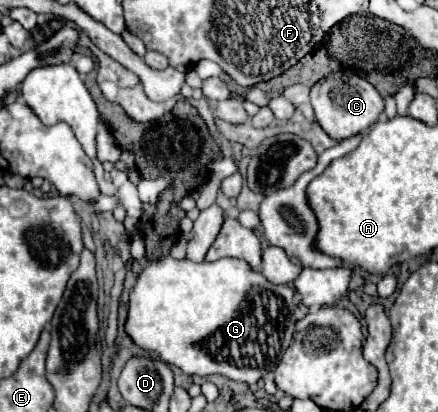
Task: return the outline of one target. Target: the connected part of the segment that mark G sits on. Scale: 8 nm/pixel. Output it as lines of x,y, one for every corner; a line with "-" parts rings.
171,256
157,262
149,262
137,276
137,284
129,294
129,318
125,324
127,334
137,346
159,352
161,360
181,368
185,374
209,376
223,374
237,382
255,384
265,372
271,372
289,348
295,328
295,290
287,284
275,286
265,280
261,272
255,272
237,258
221,258
217,262
191,262
173,260

